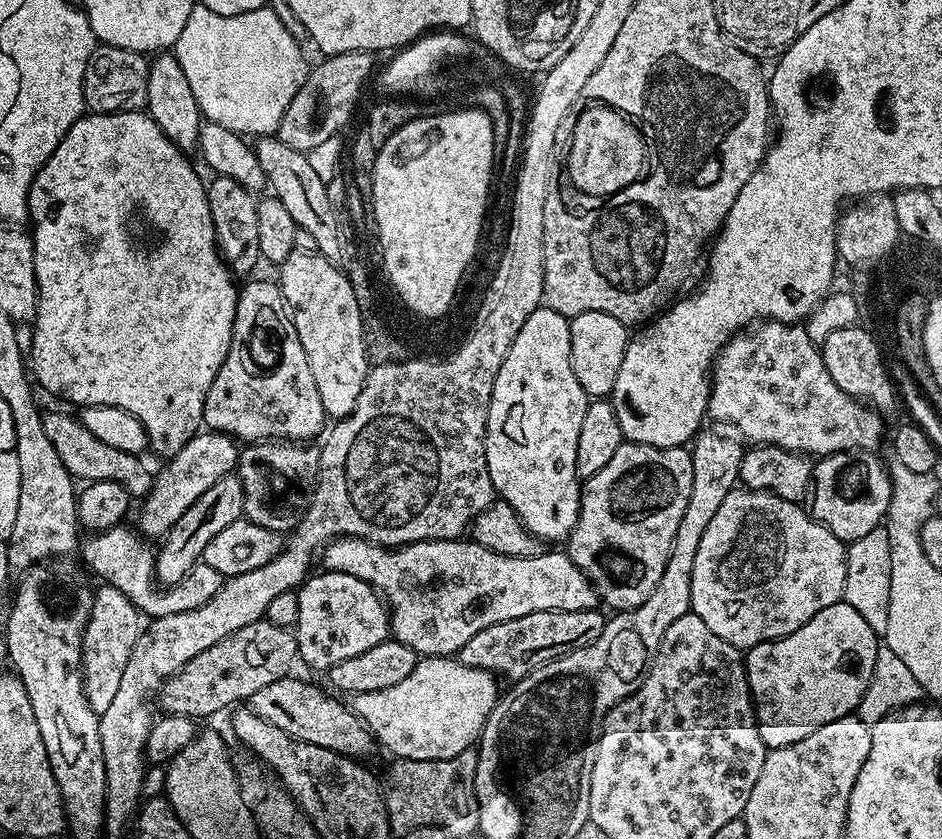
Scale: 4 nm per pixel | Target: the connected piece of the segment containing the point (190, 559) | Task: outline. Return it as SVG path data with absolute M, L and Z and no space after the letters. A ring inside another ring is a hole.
M229 474L218 478L218 482L214 482L214 486L210 486L210 490L206 490L206 494L202 494L202 498L198 498L198 502L194 502L194 506L190 506L190 510L186 510L186 514L182 514L182 518L178 518L167 536L163 537L161 544L164 545L160 552L158 548L155 553L157 581L164 586L182 582L182 578L186 578L186 574L201 563L206 546L214 534L222 534L230 522L241 519L243 515L244 495L239 475Z

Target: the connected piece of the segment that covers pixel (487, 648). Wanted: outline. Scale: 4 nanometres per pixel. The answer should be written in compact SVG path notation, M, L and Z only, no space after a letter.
M596 608L522 614L522 618L510 618L510 622L498 622L494 626L486 626L486 630L478 630L478 634L474 634L474 638L460 648L458 659L461 664L481 668L500 678L509 676L509 681L515 682L533 672L539 664L556 660L594 642L594 638L602 634L605 623L606 616Z

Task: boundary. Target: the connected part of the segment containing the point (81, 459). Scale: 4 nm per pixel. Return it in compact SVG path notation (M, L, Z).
M47 411L43 415L43 425L50 442L54 445L54 450L58 452L58 458L61 458L73 479L89 483L100 480L118 481L127 490L131 499L140 500L147 496L152 488L154 474L152 470L148 470L140 456L117 450L114 446L99 441L75 415Z

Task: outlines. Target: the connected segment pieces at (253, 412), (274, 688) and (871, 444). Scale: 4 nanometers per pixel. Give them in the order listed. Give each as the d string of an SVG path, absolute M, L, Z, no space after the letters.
M251 280L245 288L239 289L232 345L210 386L210 394L206 394L203 423L211 431L223 432L240 442L263 442L273 438L311 441L308 440L311 436L319 437L325 431L326 417L322 398L318 398L318 386L314 386L314 374L310 374L310 362L306 362L306 350L302 350L302 342L298 342L298 330L294 330L294 322L286 311L279 283Z
M289 674L255 692L246 702L246 707L258 714L258 718L266 718L270 726L286 730L290 738L334 750L339 756L365 758L364 756L370 755L372 751L377 751L378 745L369 728L352 713L351 707L345 701L343 704L342 701L335 700L340 698L332 696L327 696L318 685L307 684L306 681L299 680L296 674Z
M767 319L741 330L716 353L710 373L707 415L724 424L733 424L752 446L784 448L809 458L835 452L871 452L884 436L884 420L877 409L846 394L830 378L824 353L810 338L807 327Z

